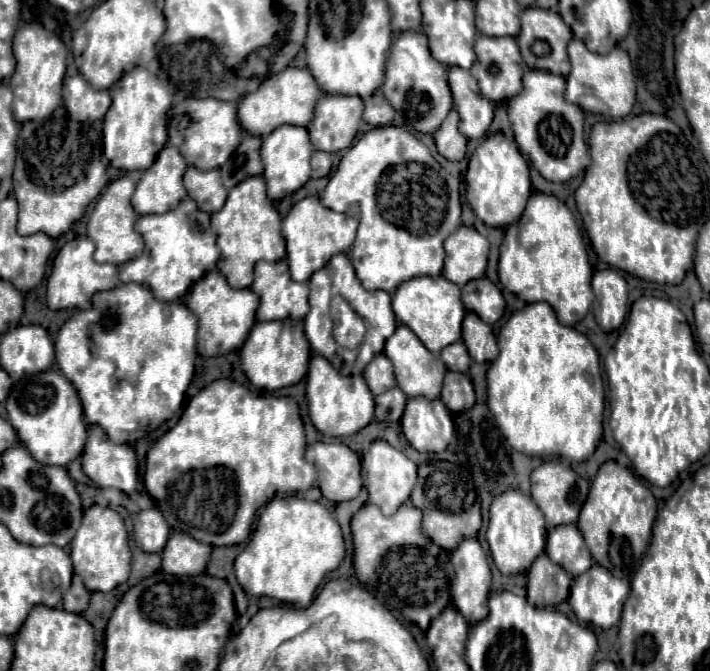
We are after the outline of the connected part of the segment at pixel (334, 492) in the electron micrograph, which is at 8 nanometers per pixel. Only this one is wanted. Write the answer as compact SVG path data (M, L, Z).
M315 443L319 489L333 503L355 499L363 487L359 455L343 443Z

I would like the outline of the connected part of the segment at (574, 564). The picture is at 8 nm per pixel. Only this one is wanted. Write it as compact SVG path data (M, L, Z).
M559 525L549 529L545 553L571 575L579 575L591 567L591 555L577 525Z

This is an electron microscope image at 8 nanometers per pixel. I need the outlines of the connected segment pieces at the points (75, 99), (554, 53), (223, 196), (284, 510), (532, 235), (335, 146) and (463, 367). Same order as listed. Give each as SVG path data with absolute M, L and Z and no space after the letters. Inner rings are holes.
M81 75L65 77L63 103L75 121L99 121L111 107L109 91L93 89Z
M529 7L521 13L521 33L517 35L517 43L525 63L531 69L551 71L555 75L567 77L569 75L569 59L567 59L567 43L573 39L571 29L563 23L561 15L547 9ZM543 39L543 41L541 41Z
M187 167L183 183L187 187L189 197L195 203L199 203L201 211L215 213L227 201L227 189L221 183L219 169L215 169L215 171L199 171L195 167Z
M275 497L261 511L257 519L257 529L249 545L235 559L235 575L237 575L239 585L249 595L273 597L295 607L309 607L323 577L331 573L333 569L337 569L343 557L345 557L345 543L343 543L341 527L335 521L333 513L321 501L307 501L299 497Z
M535 191L519 223L505 229L499 257L501 285L527 303L545 301L555 307L563 325L579 323L591 307L593 269L573 213L555 195Z
M323 95L315 109L309 135L319 151L335 153L353 144L363 115L363 101L351 95Z
M457 341L457 343L447 345L441 351L441 359L443 359L443 363L447 365L449 371L461 371L461 373L467 373L469 371L471 357L467 355L467 347L465 347L463 341Z

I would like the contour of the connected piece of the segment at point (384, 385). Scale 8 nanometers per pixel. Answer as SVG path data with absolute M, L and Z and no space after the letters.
M381 353L377 355L363 371L363 377L371 389L373 395L379 395L391 387L395 387L395 375L393 375L393 367L391 361Z

